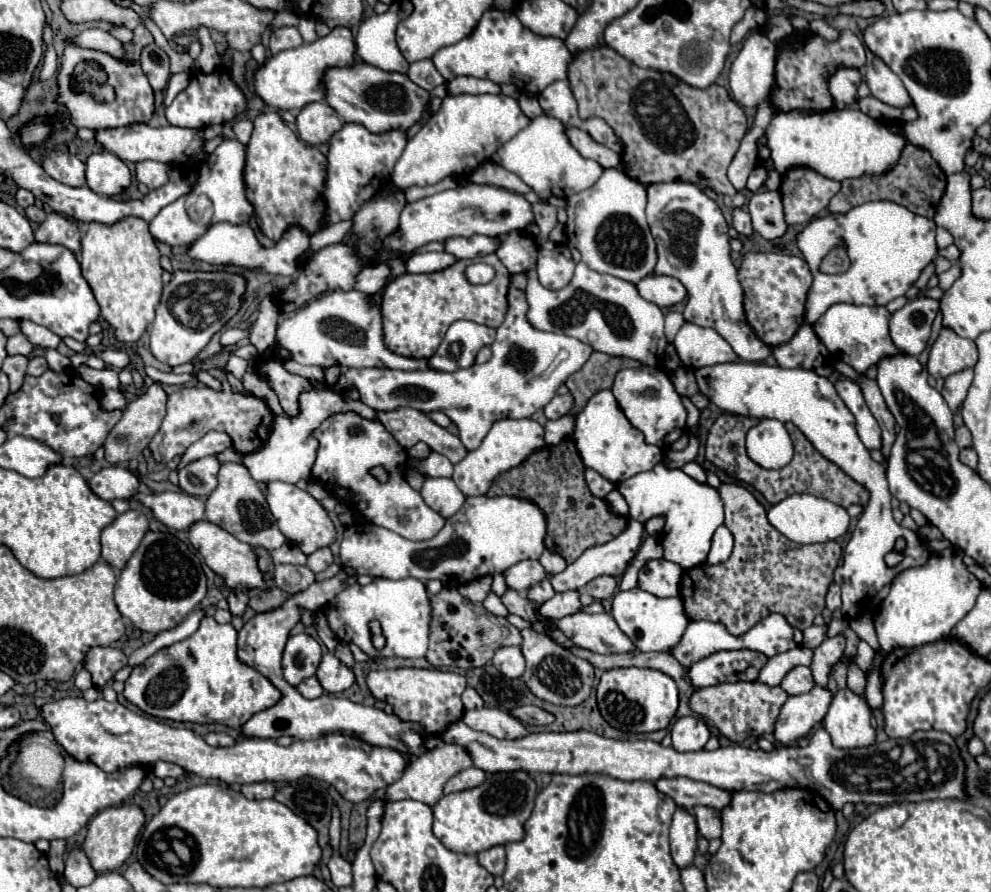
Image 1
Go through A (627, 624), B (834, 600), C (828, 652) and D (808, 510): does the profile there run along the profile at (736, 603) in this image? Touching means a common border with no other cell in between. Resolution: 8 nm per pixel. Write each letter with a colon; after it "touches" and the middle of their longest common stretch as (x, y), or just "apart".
A: touches (684, 609)
B: touches (826, 593)
C: apart
D: touches (791, 539)

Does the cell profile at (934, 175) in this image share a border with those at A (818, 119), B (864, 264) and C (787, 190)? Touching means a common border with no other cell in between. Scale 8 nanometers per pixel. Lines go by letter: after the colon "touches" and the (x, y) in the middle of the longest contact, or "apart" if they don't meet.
A: touches (880, 173)
B: touches (886, 200)
C: touches (834, 195)

